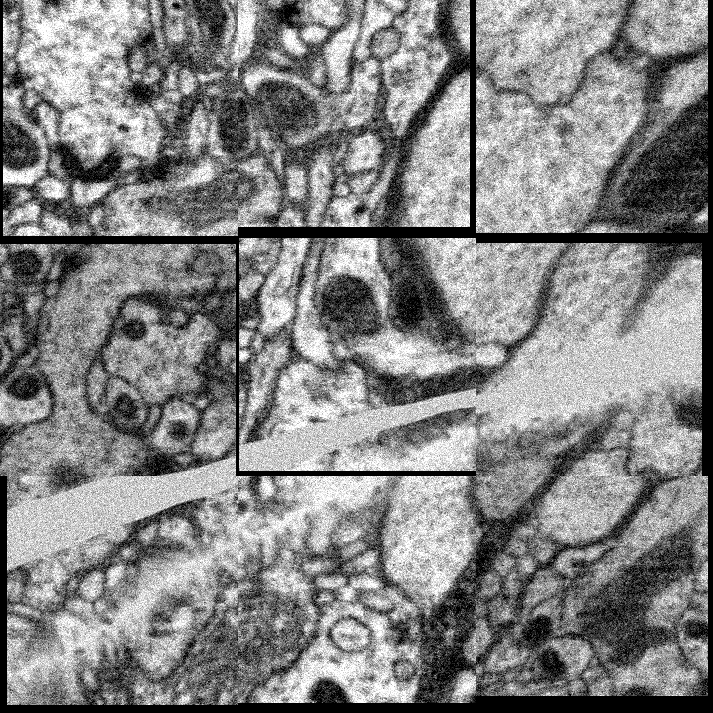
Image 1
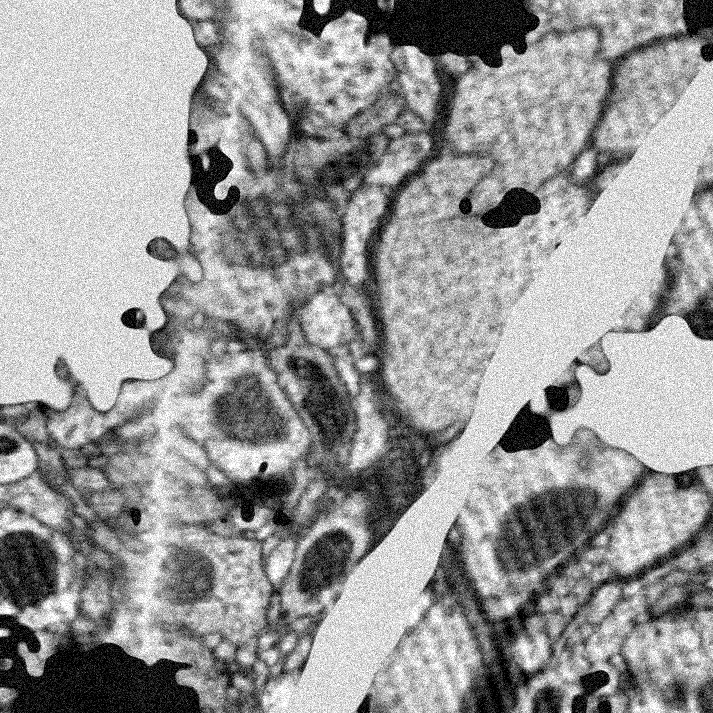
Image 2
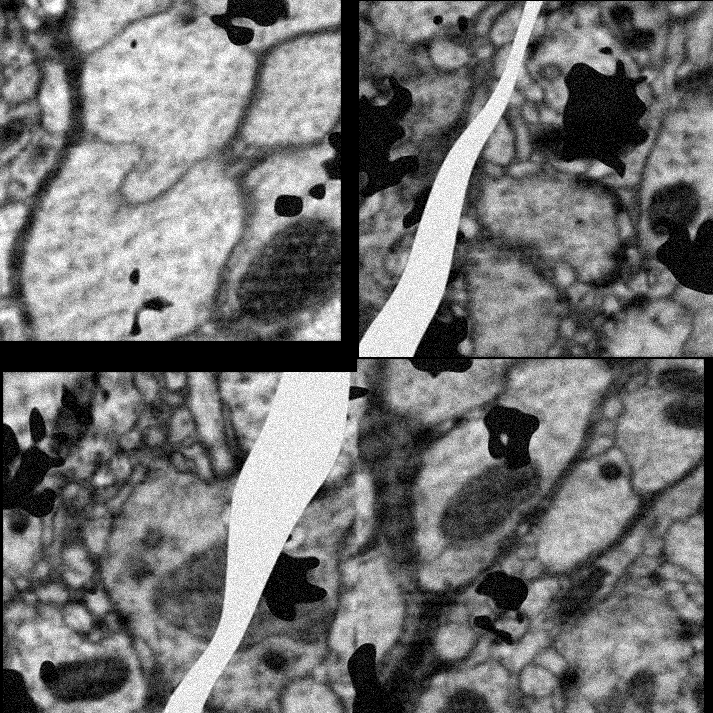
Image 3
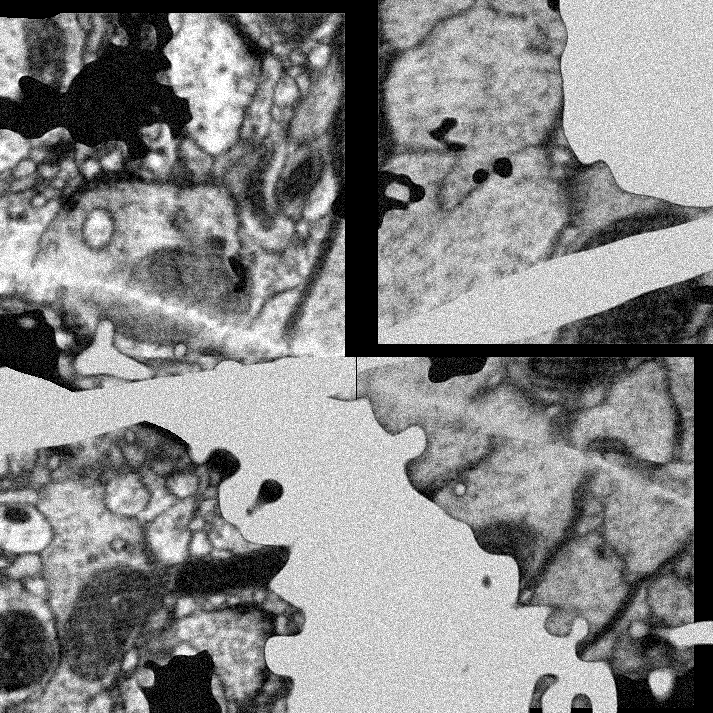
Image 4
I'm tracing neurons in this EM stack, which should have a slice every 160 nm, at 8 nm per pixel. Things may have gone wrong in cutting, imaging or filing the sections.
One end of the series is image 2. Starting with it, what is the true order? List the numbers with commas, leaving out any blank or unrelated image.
2, 3, 4, 1

